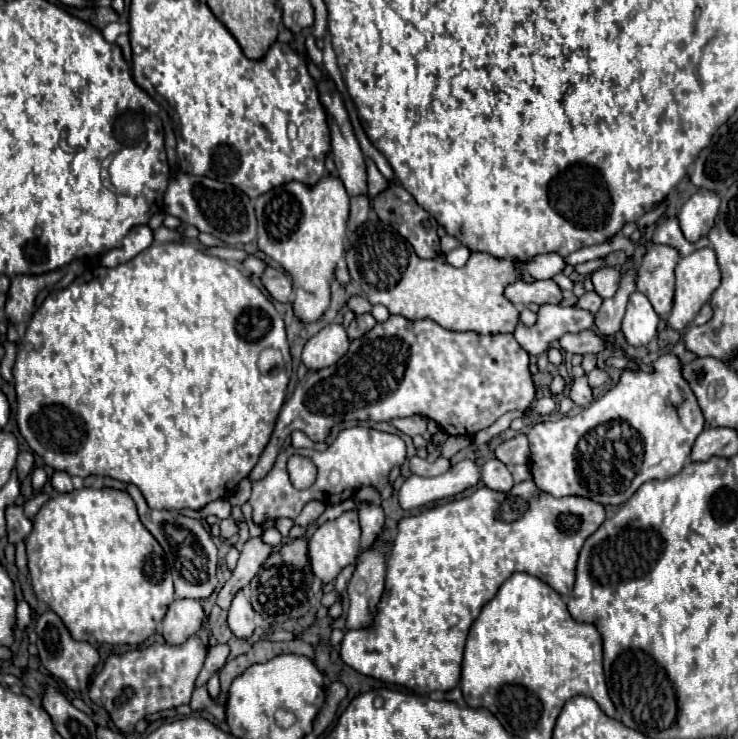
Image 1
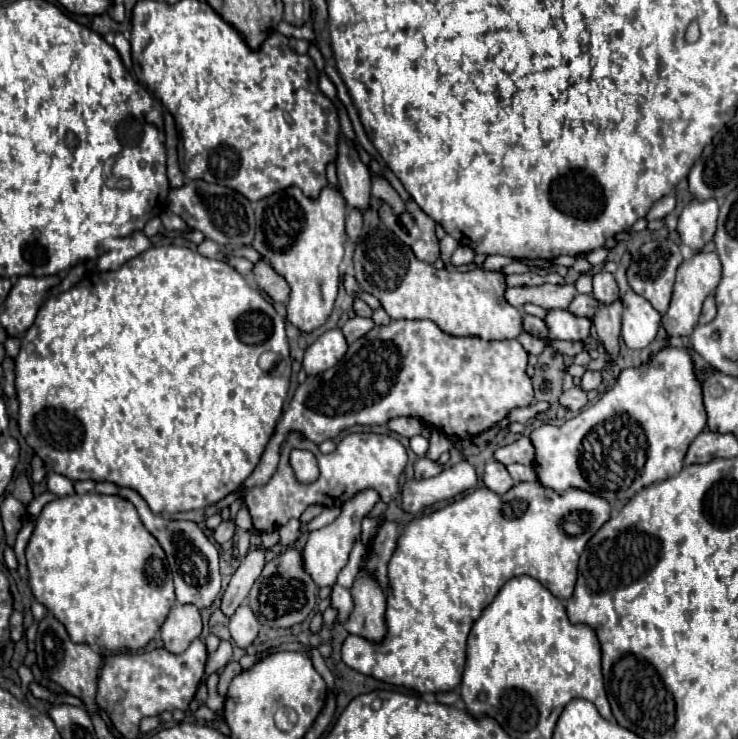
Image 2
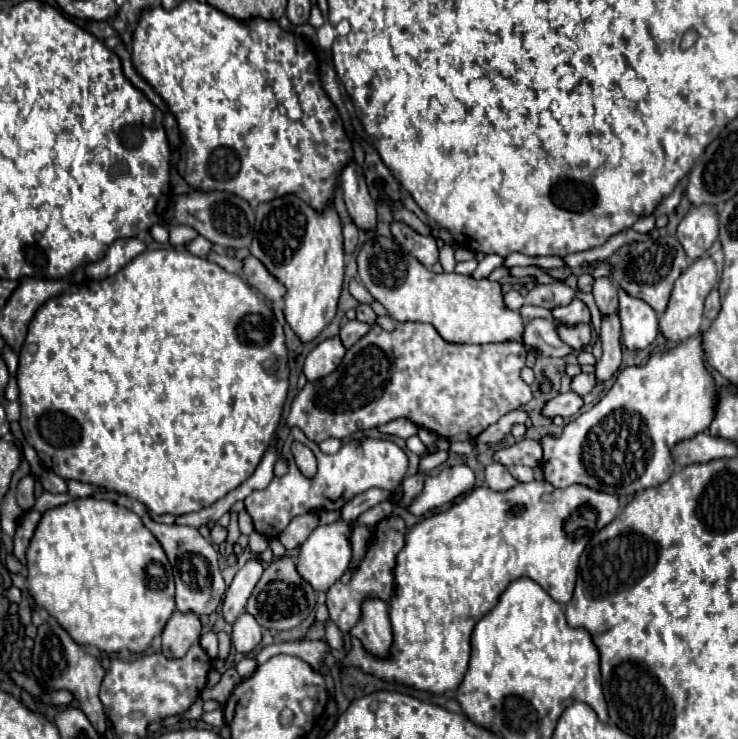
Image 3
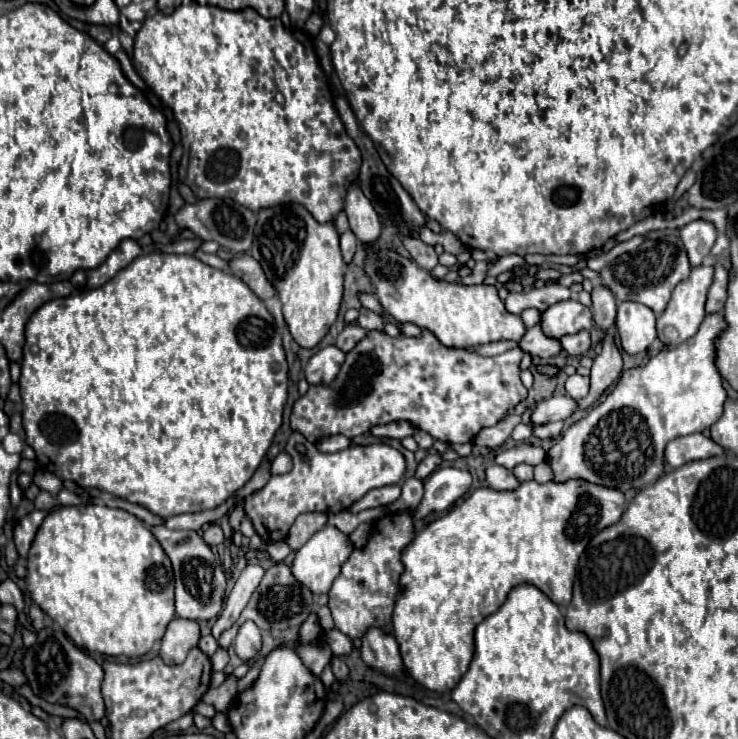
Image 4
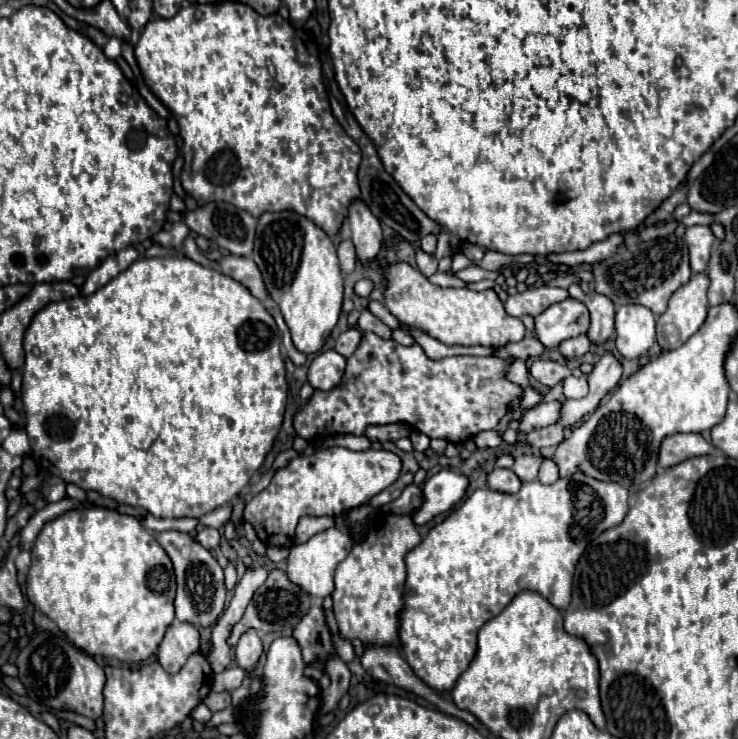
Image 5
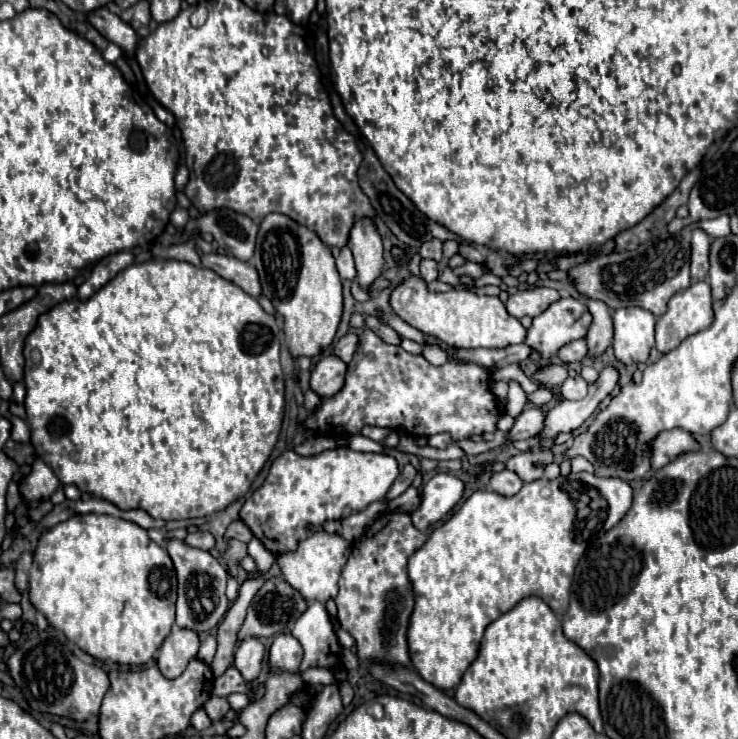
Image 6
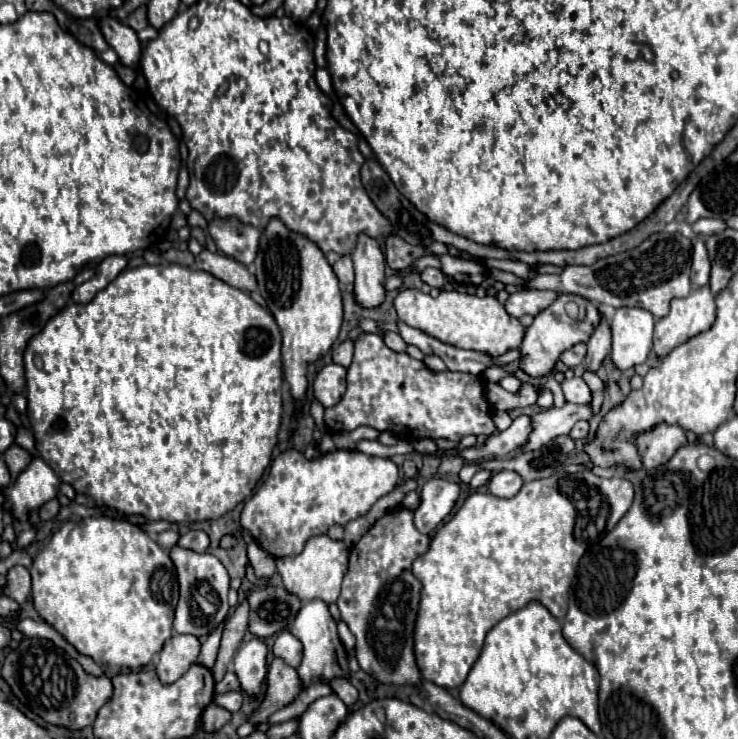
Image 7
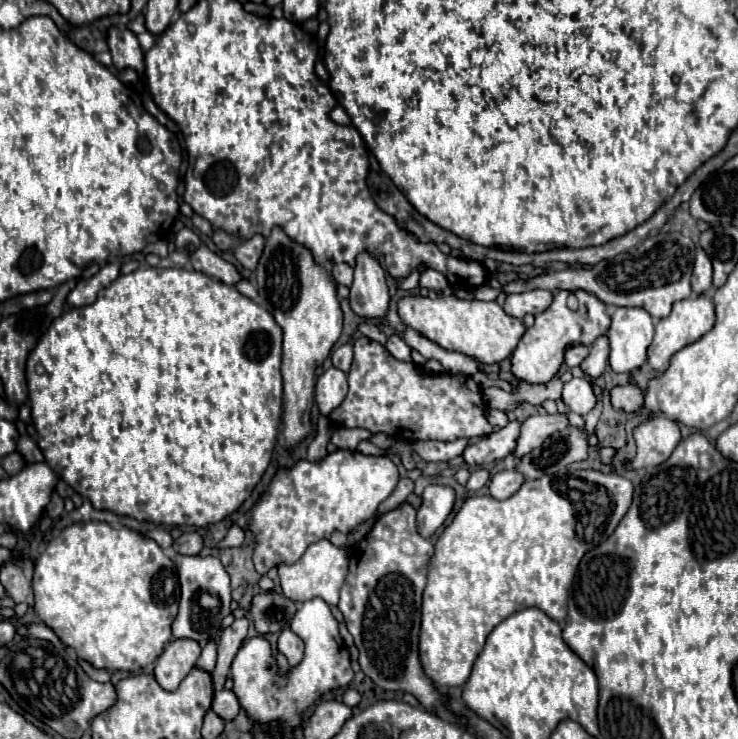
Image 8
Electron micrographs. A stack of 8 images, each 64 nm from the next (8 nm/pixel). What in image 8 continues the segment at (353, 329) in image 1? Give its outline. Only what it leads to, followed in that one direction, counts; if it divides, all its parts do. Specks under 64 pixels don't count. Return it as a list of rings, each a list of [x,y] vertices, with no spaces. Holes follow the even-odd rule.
[[[342,344],[340,348],[336,348],[332,352],[332,364],[342,370],[342,372],[348,372],[350,370],[350,364],[352,364],[352,346],[350,344]]]

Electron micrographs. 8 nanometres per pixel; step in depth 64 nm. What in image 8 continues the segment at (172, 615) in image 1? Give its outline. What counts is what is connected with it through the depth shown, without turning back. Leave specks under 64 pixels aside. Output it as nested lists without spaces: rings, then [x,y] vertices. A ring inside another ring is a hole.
[[[188,638],[172,640],[166,650],[156,660],[154,678],[166,692],[176,692],[180,682],[190,674],[200,656],[198,642],[190,642]]]

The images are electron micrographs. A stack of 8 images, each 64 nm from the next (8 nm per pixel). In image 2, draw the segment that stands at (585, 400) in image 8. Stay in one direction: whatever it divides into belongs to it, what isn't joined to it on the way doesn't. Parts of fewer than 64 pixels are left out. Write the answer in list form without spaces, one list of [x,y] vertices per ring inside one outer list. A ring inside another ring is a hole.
[[[586,370],[584,376],[580,378],[578,386],[580,386],[584,392],[590,392],[590,390],[598,388],[600,382],[602,382],[602,374],[600,374],[600,372],[590,372],[590,370]]]

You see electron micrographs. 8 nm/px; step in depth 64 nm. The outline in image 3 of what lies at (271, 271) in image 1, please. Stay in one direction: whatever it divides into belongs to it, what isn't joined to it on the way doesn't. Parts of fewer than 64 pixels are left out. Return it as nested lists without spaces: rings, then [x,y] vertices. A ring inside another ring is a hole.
[[[248,256],[242,260],[242,272],[240,276],[250,284],[254,286],[264,298],[268,300],[282,300],[284,296],[284,290],[282,290],[282,284],[262,266],[262,262],[258,262],[258,258],[254,256]]]

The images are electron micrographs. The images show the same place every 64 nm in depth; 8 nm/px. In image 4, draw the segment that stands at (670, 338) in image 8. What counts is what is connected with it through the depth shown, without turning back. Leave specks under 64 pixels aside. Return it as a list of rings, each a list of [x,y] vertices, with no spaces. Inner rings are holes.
[[[702,264],[698,268],[692,268],[688,280],[680,282],[674,288],[672,298],[668,302],[668,308],[658,318],[658,338],[664,346],[672,346],[672,348],[680,346],[682,342],[686,342],[690,336],[694,336],[698,332],[698,326],[702,324],[702,320],[706,316],[704,304],[706,304],[706,292],[708,292],[710,282],[712,282],[712,274],[714,274],[714,268],[710,264]]]

